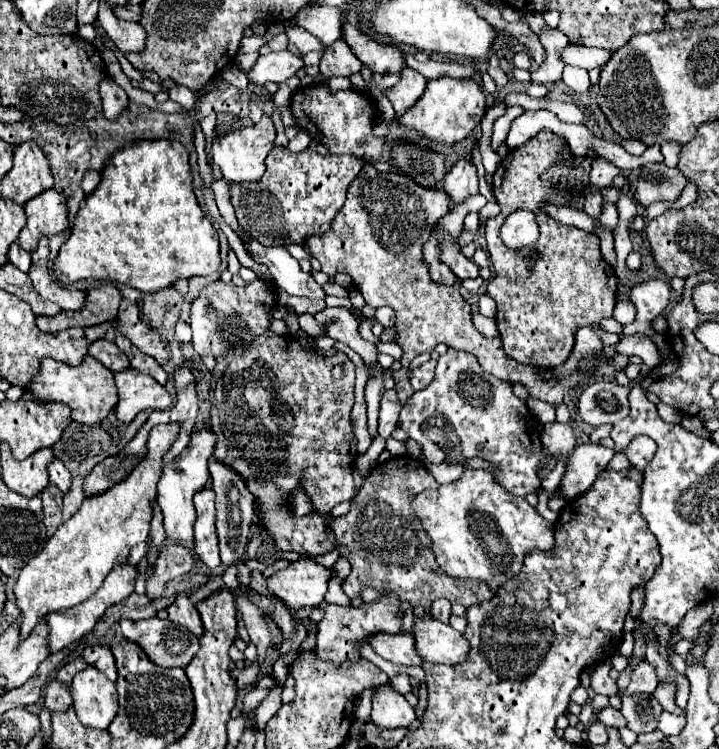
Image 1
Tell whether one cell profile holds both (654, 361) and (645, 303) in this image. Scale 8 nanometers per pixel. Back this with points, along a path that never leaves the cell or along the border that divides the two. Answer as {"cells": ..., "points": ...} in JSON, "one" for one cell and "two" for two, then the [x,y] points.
{"cells":"two","points":[[622,335],[632,336],[635,334],[640,334],[648,336],[648,338],[650,338],[658,346],[658,349],[660,349]]}

